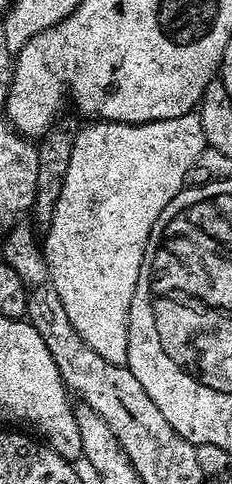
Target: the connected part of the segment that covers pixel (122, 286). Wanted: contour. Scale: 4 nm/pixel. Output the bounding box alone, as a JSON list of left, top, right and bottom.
[43,111,207,365]

